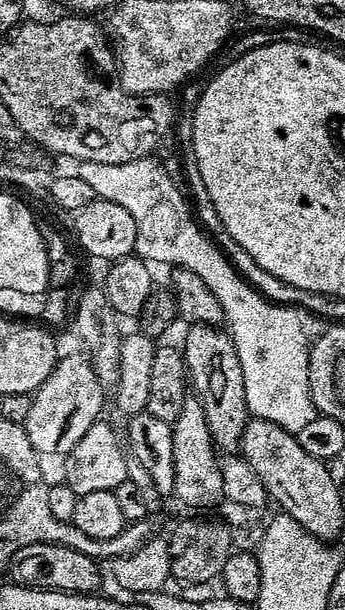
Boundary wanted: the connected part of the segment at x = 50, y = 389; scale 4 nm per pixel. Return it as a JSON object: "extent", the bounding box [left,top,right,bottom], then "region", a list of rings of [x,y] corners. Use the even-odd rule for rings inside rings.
{"extent":[24,353,104,455],"region":[[[72,353],[57,360],[53,372],[33,394],[31,411],[24,428],[34,452],[65,455],[83,438],[88,427],[99,420],[104,403],[103,380],[91,360],[83,353]]]}

